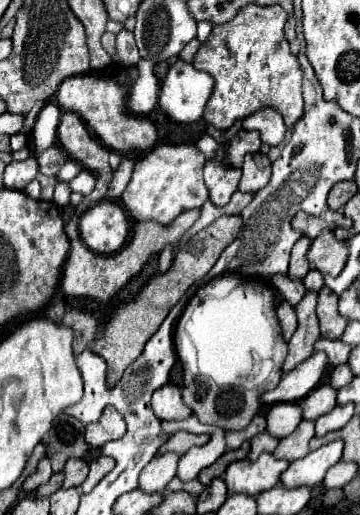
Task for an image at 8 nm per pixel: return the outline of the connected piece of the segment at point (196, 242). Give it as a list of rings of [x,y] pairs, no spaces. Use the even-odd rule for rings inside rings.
[[[222,216],[216,222],[212,222],[210,226],[202,228],[176,252],[172,266],[164,274],[154,274],[132,302],[120,306],[110,316],[100,340],[96,338],[90,344],[90,350],[96,352],[100,358],[104,358],[108,364],[108,372],[106,372],[108,388],[114,388],[114,384],[120,380],[124,370],[142,354],[146,340],[160,328],[160,324],[164,322],[164,318],[168,316],[172,306],[176,306],[176,302],[184,296],[184,292],[196,280],[206,276],[206,272],[212,268],[212,264],[216,264],[216,260],[220,258],[220,252],[224,252],[224,248],[238,236],[240,228],[242,228],[240,216]]]

